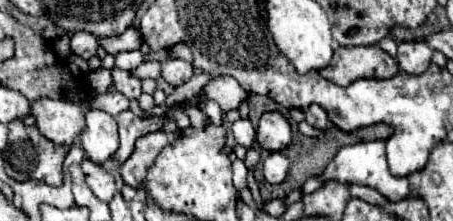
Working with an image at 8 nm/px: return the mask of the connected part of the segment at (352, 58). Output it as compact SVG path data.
M376 44L338 46L330 64L318 72L338 86L348 86L358 78L392 78L398 72L398 64Z

